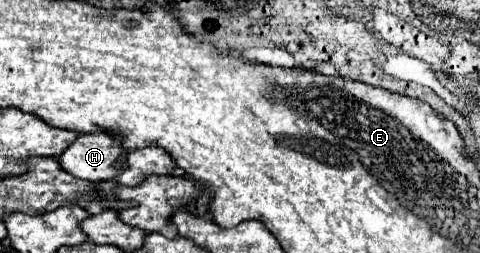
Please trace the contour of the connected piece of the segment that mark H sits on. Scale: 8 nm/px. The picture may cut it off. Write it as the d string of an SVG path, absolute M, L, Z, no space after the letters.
M90 133L90 135L78 135L76 141L58 157L58 163L64 171L72 173L74 177L86 181L102 181L102 179L114 179L120 173L124 155L126 151L120 147L118 137L108 133Z

